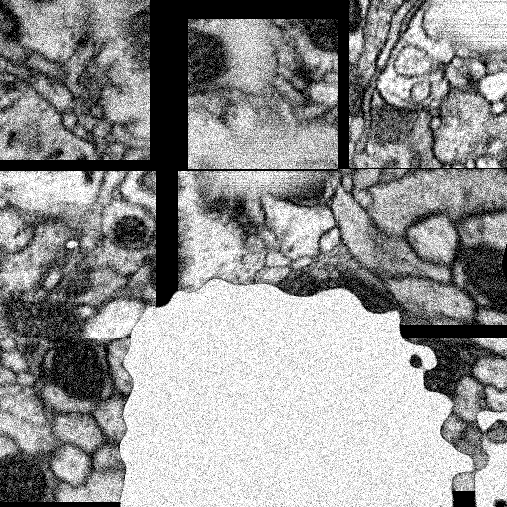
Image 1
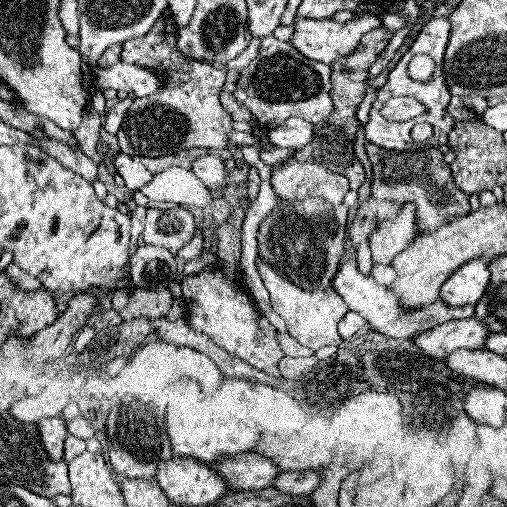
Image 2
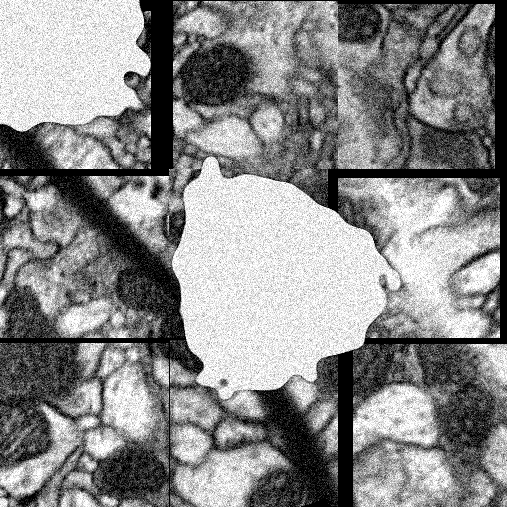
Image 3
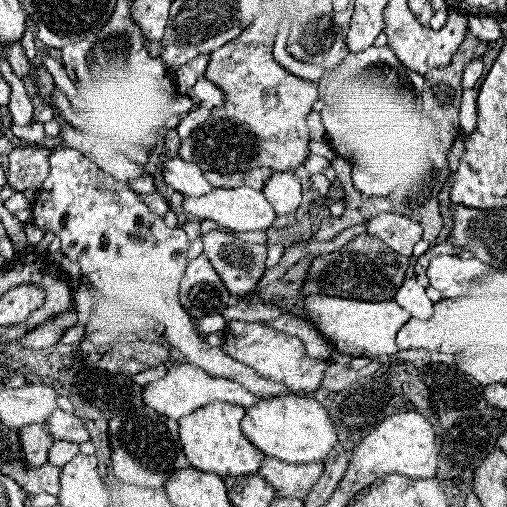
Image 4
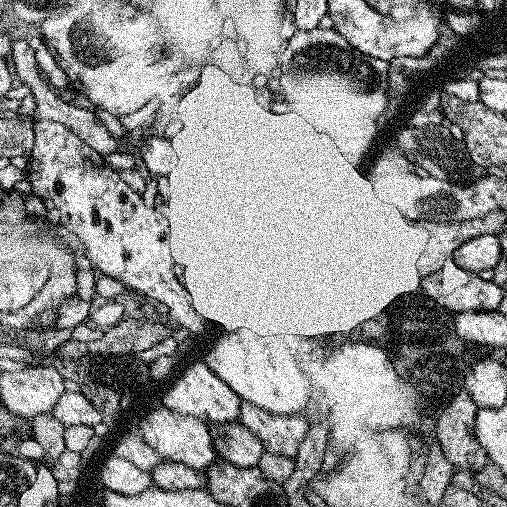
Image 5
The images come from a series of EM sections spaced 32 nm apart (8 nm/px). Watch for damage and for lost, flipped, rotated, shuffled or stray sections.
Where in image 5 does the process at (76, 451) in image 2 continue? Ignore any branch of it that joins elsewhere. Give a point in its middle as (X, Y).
(76, 438)

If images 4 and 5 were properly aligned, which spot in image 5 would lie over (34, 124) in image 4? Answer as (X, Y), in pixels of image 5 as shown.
(14, 97)

